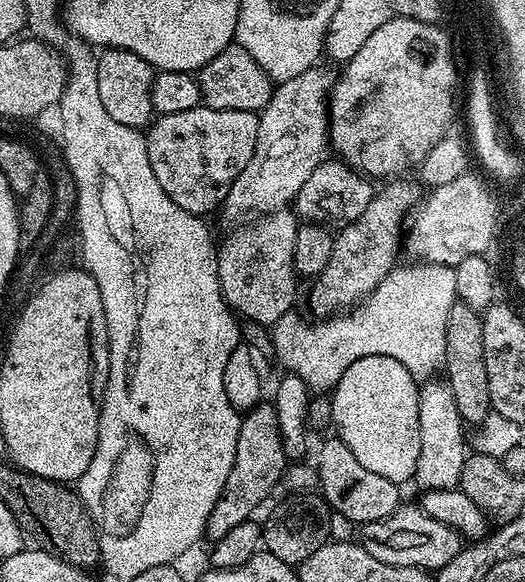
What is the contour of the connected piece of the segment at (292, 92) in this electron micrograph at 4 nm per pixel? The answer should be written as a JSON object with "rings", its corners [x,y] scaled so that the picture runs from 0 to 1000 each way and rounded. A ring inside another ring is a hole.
{"rings":[[[602,113],[581,120],[581,127],[537,139],[518,156],[512,175],[499,192],[491,194],[490,251],[482,271],[474,271],[474,285],[467,285],[459,299],[451,299],[451,313],[444,313],[432,342],[421,352],[421,364],[429,369],[470,371],[476,364],[499,368],[549,356],[573,326],[573,320],[581,320],[589,299],[596,299],[596,292],[604,292],[604,285],[615,280],[615,259],[625,259],[627,254],[627,167],[642,136],[636,122],[630,125],[615,115]]]}

